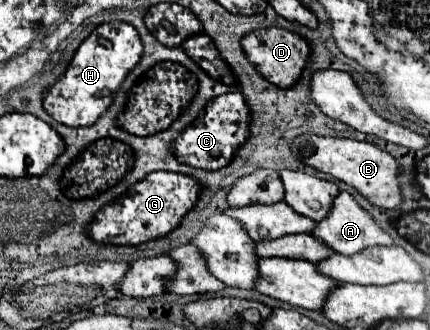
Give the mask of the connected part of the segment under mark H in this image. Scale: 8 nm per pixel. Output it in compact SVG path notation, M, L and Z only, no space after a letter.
M106 22L98 26L76 50L66 74L46 90L44 94L44 108L50 116L66 126L82 128L94 124L110 102L114 100L114 92L126 80L130 68L138 64L142 58L142 40L132 24L126 22Z

